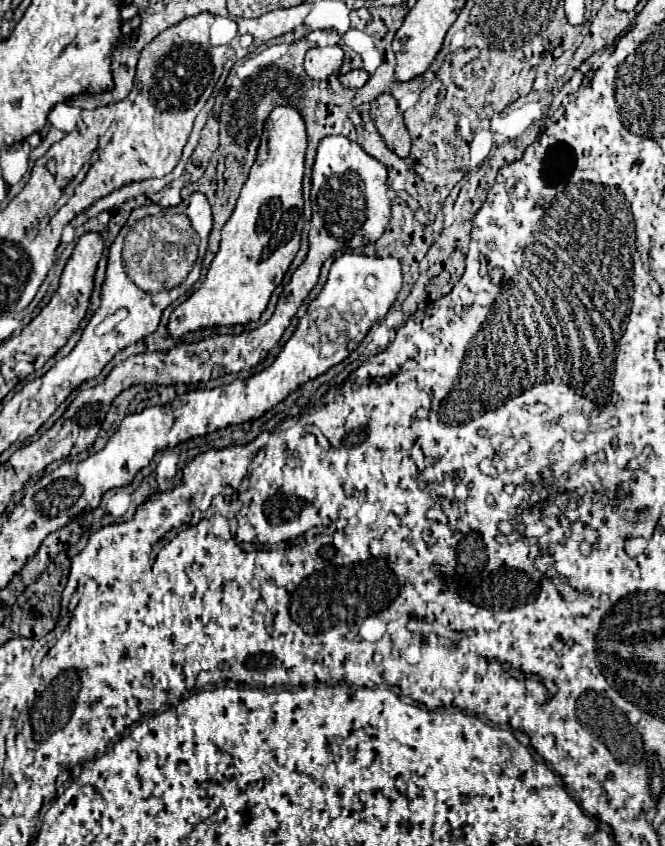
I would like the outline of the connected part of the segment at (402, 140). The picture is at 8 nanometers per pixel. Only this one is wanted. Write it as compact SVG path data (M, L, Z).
M381 94L373 104L371 104L371 120L385 140L387 148L395 152L399 158L407 158L411 150L411 138L409 132L403 124L403 116L397 108L397 102L391 94Z

